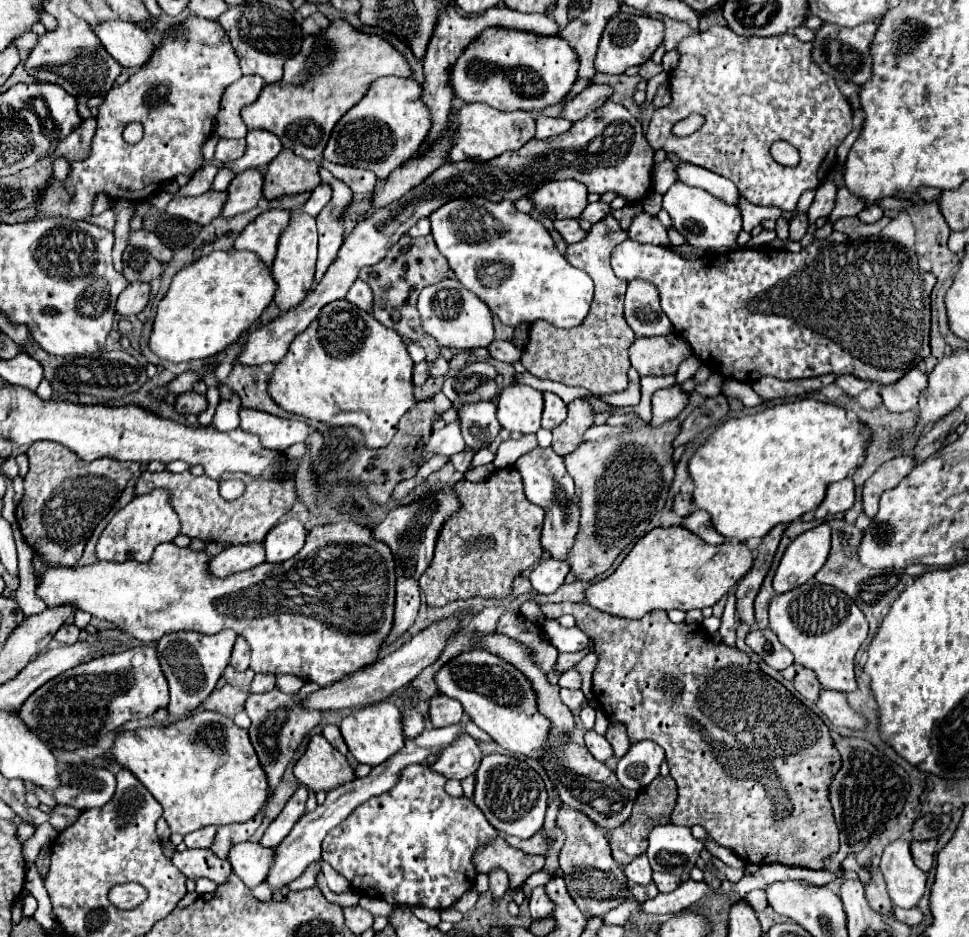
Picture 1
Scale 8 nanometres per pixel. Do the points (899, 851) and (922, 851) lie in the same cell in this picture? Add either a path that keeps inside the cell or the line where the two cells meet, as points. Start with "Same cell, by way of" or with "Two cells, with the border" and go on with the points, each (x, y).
Two cells, with the border (909, 841), (910, 852), (912, 858), (914, 859), (914, 862), (925, 873), (927, 873)

